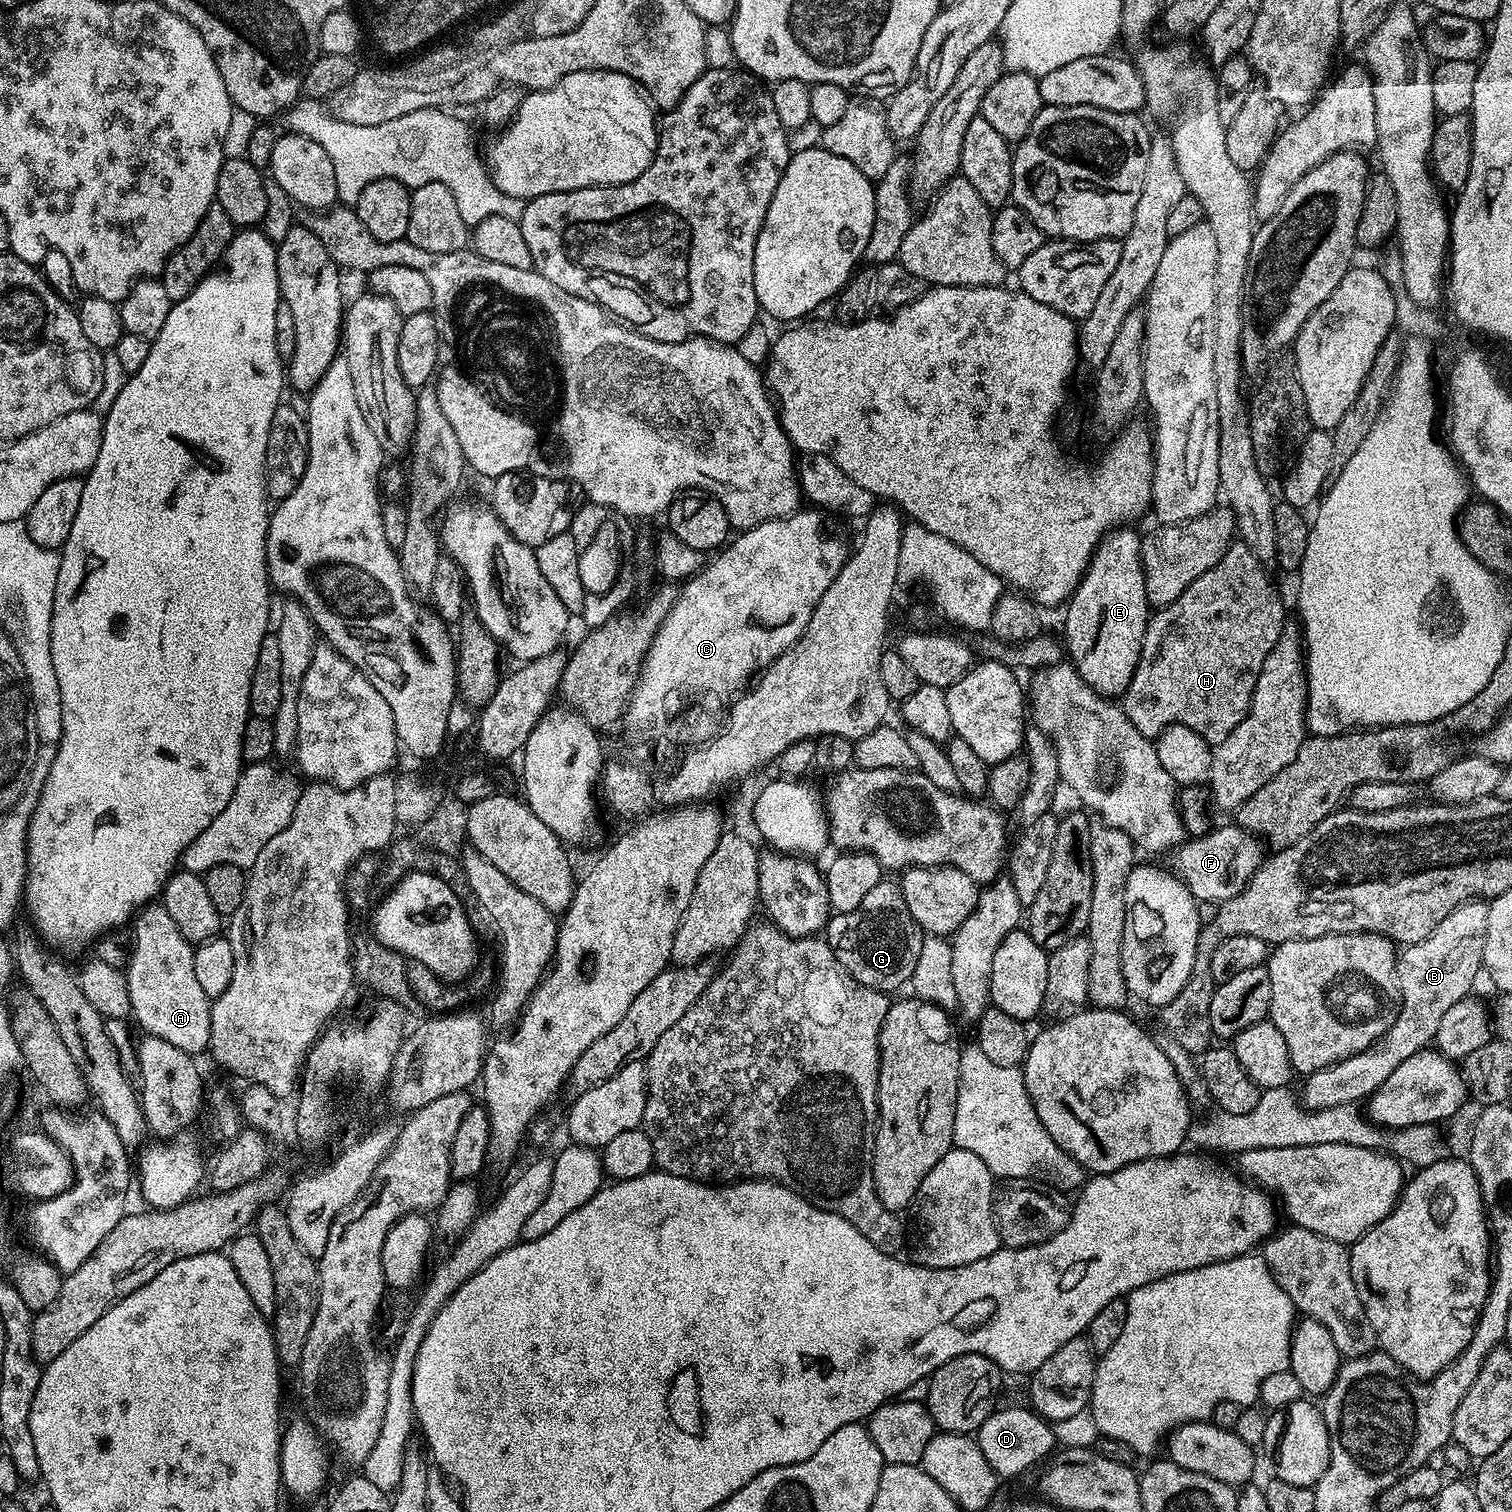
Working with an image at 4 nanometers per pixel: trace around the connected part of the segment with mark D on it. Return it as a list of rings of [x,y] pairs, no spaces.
[[[1000,1406],[988,1415],[986,1422],[982,1422],[974,1439],[986,1457],[986,1462],[990,1462],[990,1466],[996,1471],[997,1477],[1020,1476],[1027,1468],[1034,1467],[1039,1460],[1047,1461],[1053,1455],[1052,1447],[1056,1444],[1056,1436],[1052,1433],[1052,1428],[1053,1425],[1031,1407]]]

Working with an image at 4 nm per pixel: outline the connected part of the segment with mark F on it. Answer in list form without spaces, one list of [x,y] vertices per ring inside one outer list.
[[[1229,822],[1225,828],[1215,830],[1189,839],[1179,845],[1175,853],[1178,875],[1197,900],[1223,902],[1234,898],[1250,882],[1250,878],[1260,868],[1266,852],[1260,849],[1261,841],[1245,828]]]

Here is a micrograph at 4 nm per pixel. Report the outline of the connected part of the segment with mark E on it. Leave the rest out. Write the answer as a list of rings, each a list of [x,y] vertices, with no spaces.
[[[1128,526],[1113,530],[1096,545],[1096,550],[1092,553],[1092,563],[1088,565],[1088,571],[1067,601],[1068,613],[1064,616],[1062,640],[1066,645],[1067,659],[1093,691],[1107,698],[1123,697],[1130,686],[1150,619],[1144,564],[1140,560],[1141,537],[1135,536],[1132,530]]]

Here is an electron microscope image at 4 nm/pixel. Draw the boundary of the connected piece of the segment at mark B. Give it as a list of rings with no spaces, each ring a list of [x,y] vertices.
[[[1476,898],[1467,904],[1458,906],[1458,910],[1446,914],[1446,918],[1442,918],[1442,922],[1438,922],[1438,926],[1434,926],[1432,933],[1426,938],[1422,938],[1422,942],[1407,945],[1396,958],[1396,981],[1400,983],[1401,1001],[1400,1013],[1394,1026],[1390,1026],[1390,1030],[1386,1030],[1386,1034],[1382,1034],[1380,1039],[1374,1041],[1366,1050],[1337,1064],[1328,1064],[1317,1072],[1307,1073],[1305,1080],[1308,1081],[1304,1084],[1303,1103],[1309,1109],[1315,1110],[1353,1104],[1361,1102],[1360,1100],[1367,1101],[1373,1092],[1384,1085],[1386,1078],[1390,1078],[1390,1074],[1394,1074],[1394,1070],[1398,1070],[1398,1066],[1402,1066],[1402,1062],[1406,1062],[1406,1058],[1411,1058],[1413,1054],[1418,1054],[1423,1048],[1429,1047],[1436,1039],[1438,1026],[1442,1023],[1446,1010],[1450,1010],[1450,1006],[1454,1006],[1454,1002],[1469,999],[1471,992],[1468,991],[1471,990],[1476,975],[1482,972],[1487,925],[1488,904],[1483,899]]]

